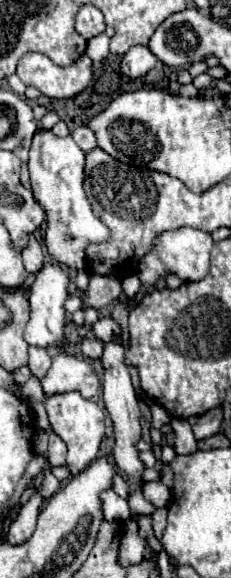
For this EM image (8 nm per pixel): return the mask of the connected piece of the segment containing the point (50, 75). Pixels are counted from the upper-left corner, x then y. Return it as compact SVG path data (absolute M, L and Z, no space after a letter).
M28 53L20 59L18 77L24 85L40 89L40 93L50 99L66 99L92 85L92 59L82 55L74 65L58 67L42 53Z

